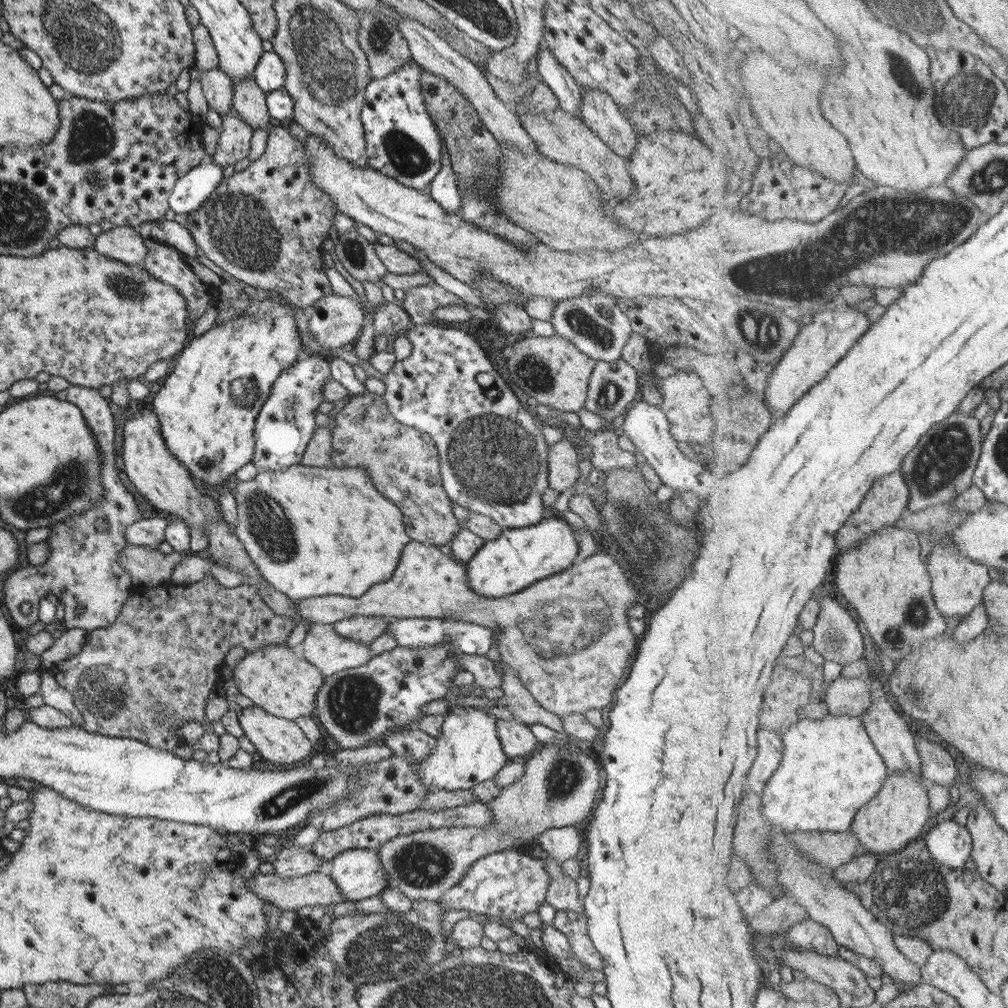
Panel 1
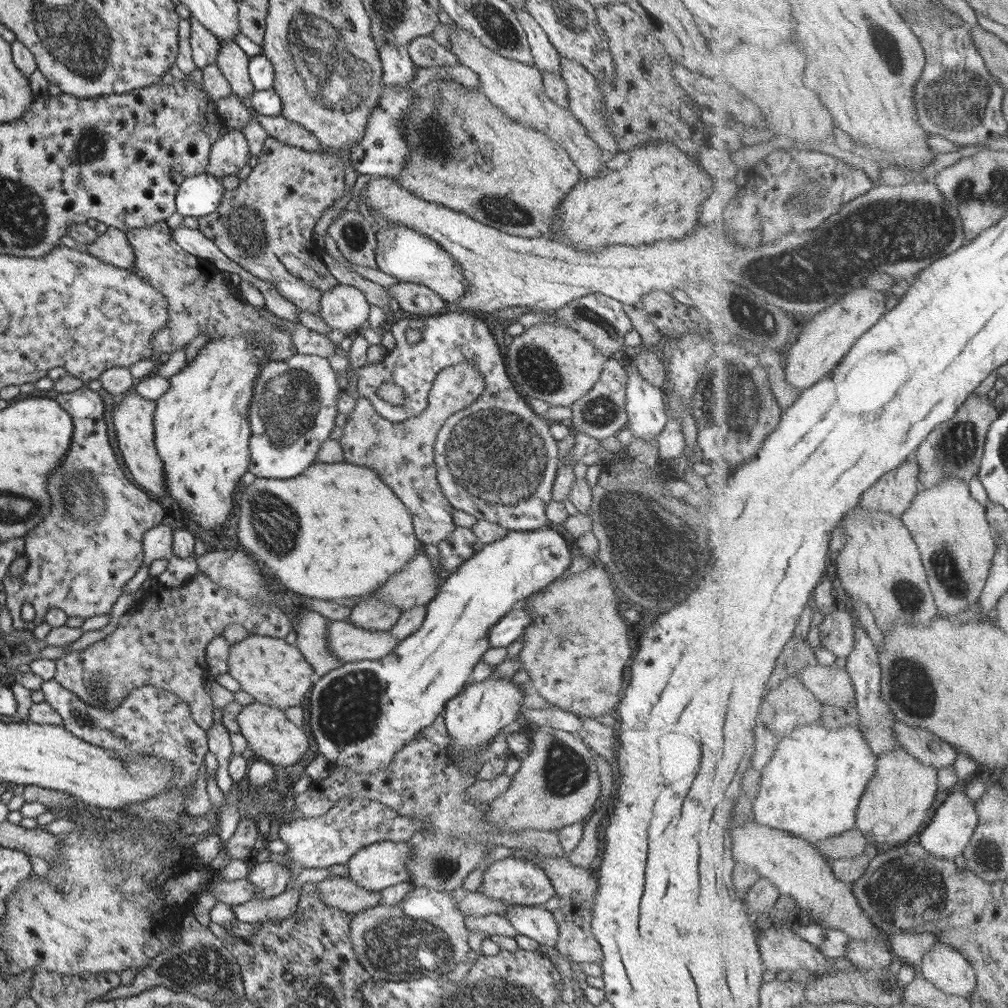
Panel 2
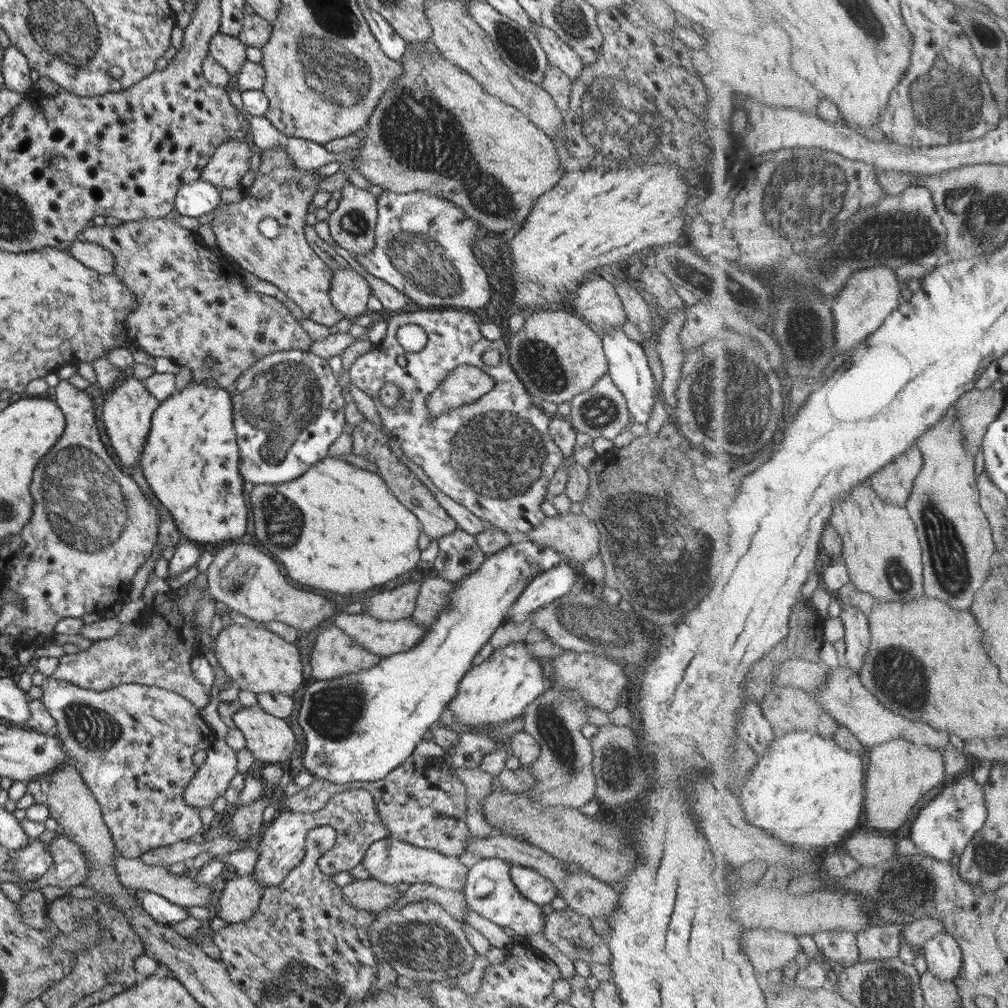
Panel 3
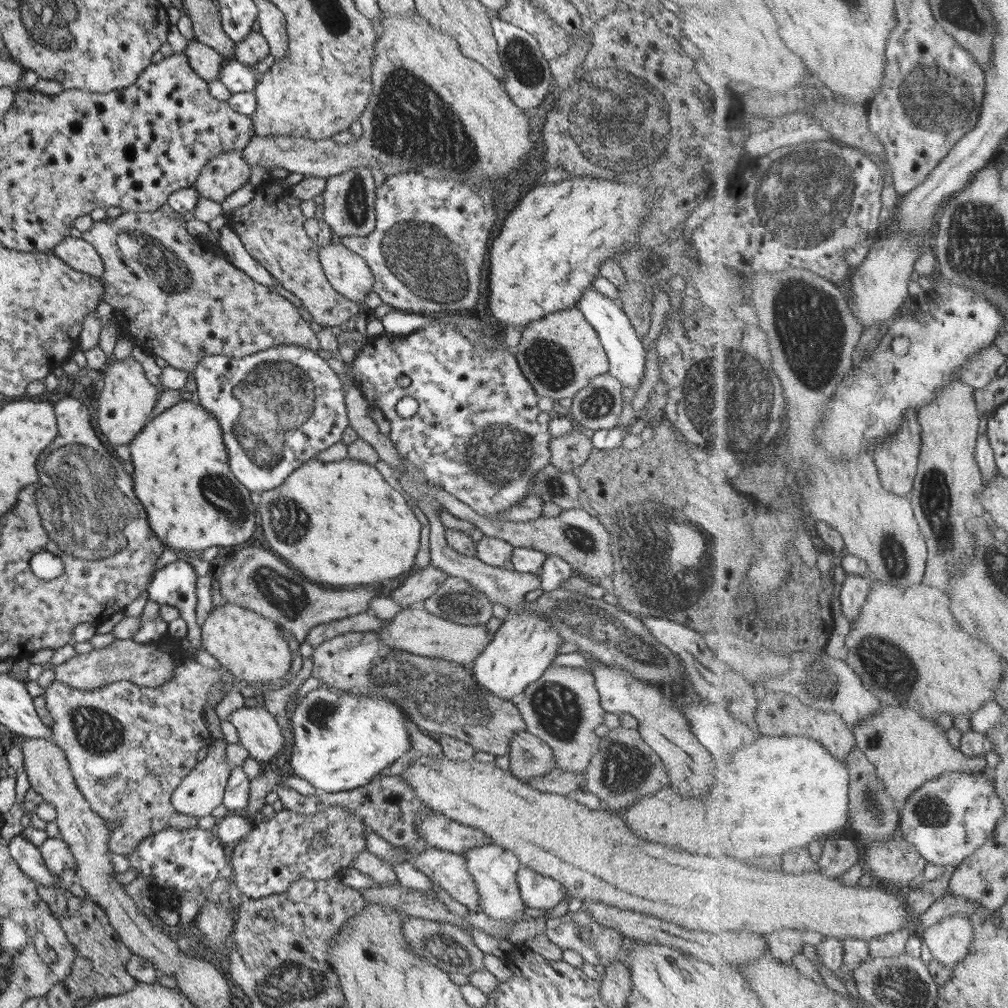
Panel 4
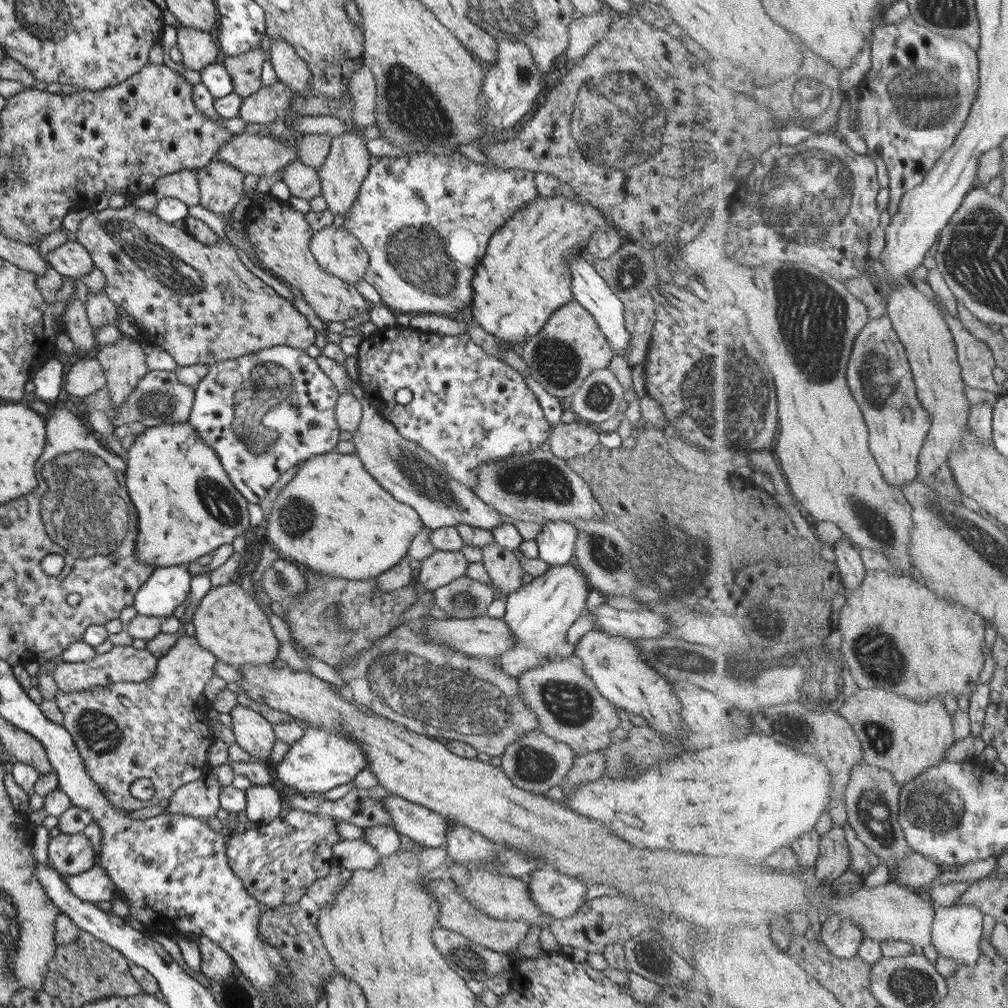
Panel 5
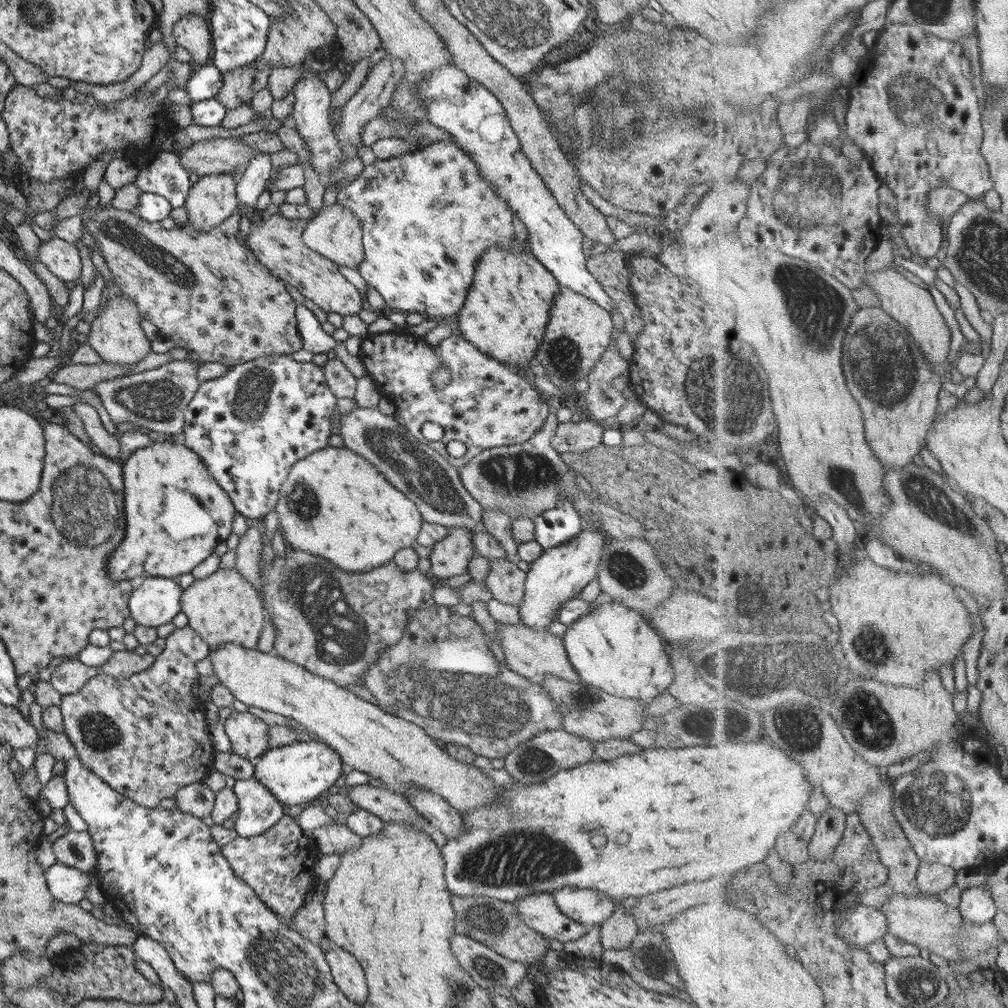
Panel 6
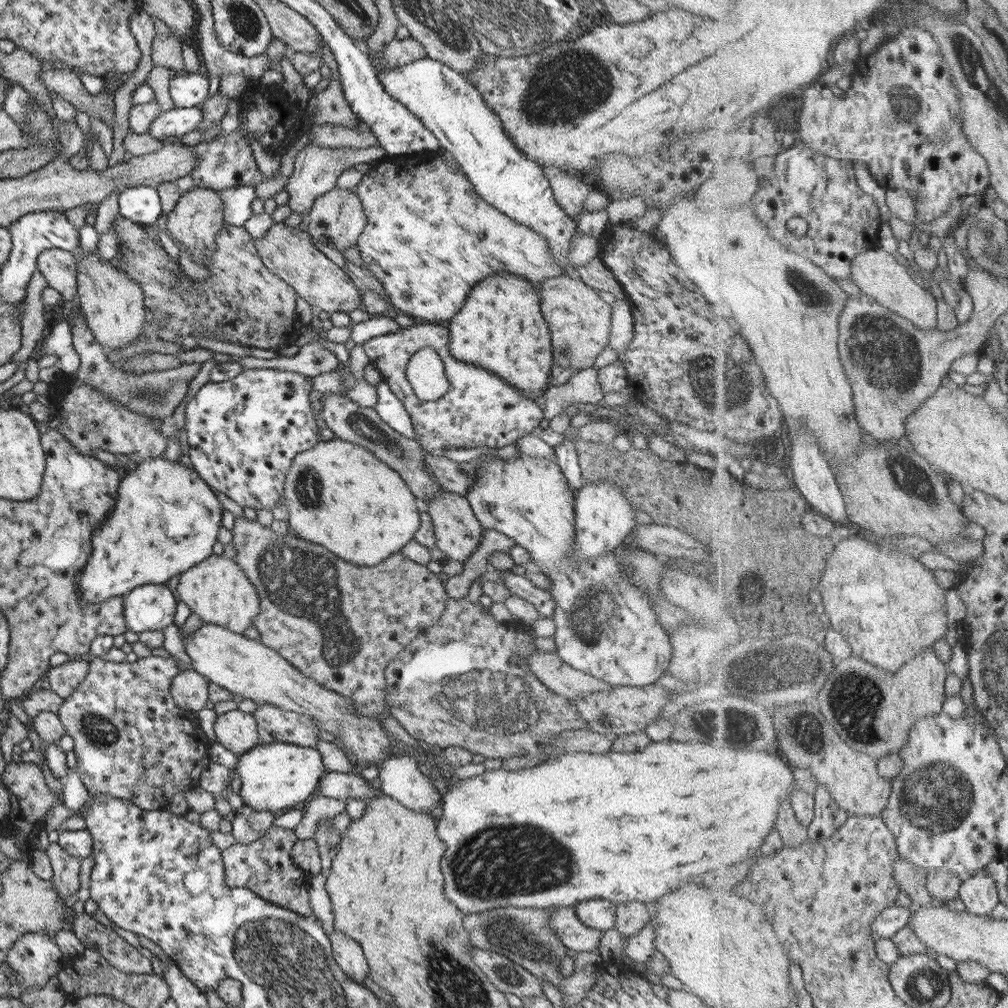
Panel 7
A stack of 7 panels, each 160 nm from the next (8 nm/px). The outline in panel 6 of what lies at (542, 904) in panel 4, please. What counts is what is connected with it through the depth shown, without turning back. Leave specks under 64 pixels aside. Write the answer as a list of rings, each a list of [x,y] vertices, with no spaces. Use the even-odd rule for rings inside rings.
[[[566,886],[549,892],[556,907],[570,920],[591,928],[600,926],[614,911],[613,899],[591,888],[571,888]]]

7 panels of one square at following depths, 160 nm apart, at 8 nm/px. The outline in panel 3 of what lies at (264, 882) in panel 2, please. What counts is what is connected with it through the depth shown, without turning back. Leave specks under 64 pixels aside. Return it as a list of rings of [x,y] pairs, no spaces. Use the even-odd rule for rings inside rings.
[[[252,873],[242,877],[235,876],[219,894],[218,903],[214,906],[215,917],[225,921],[226,925],[245,921],[252,916],[264,888],[265,886],[256,882]]]

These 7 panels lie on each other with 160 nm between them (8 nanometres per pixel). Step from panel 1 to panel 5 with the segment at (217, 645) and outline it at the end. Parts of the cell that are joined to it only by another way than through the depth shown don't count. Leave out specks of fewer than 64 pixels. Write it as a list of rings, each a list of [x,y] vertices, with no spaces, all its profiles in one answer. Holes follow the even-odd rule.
[[[113,645],[105,653],[95,654],[89,661],[65,662],[57,661],[57,666],[51,672],[52,679],[58,690],[63,692],[79,692],[91,689],[94,686],[106,686],[115,682],[141,682],[155,674],[156,660],[146,648],[135,649],[131,645]]]

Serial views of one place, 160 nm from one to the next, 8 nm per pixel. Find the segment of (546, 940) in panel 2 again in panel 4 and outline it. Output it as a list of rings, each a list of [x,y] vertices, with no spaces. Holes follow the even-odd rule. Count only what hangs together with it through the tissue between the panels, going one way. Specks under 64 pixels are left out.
[[[492,843],[469,847],[461,855],[465,859],[467,872],[475,883],[480,898],[481,913],[495,920],[518,921],[523,915],[521,912],[527,906],[521,900],[515,883],[516,872],[520,867],[517,855]]]

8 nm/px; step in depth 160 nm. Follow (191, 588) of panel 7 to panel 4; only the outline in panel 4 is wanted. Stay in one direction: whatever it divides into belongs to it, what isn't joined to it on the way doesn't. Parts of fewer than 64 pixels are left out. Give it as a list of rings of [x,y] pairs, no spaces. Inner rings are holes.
[[[225,602],[222,606],[217,605],[208,612],[204,623],[200,624],[200,646],[232,674],[233,682],[245,682],[251,685],[281,678],[289,669],[291,660],[287,643],[281,637],[280,628],[274,622],[254,610],[232,602]]]

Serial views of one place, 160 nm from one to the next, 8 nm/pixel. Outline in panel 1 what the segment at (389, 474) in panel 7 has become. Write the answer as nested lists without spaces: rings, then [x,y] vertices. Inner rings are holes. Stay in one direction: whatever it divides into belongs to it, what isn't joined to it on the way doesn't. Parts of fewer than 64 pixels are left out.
[[[299,463],[281,471],[261,471],[258,472],[253,480],[249,482],[238,482],[234,490],[235,503],[239,519],[233,524],[234,533],[237,540],[244,546],[251,562],[256,566],[257,571],[261,573],[263,579],[274,590],[281,592],[291,601],[303,598],[311,598],[326,595],[338,595],[351,598],[361,597],[365,590],[369,590],[375,584],[381,584],[391,578],[393,568],[397,566],[401,550],[405,544],[410,541],[408,534],[403,530],[401,524],[401,512],[395,508],[389,500],[385,500],[375,486],[371,484],[369,476],[359,468],[331,468],[326,467],[307,467]]]

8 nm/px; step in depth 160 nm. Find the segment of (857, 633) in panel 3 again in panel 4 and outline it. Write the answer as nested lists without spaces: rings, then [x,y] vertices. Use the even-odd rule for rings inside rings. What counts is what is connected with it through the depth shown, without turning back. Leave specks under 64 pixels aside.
[[[848,576],[844,580],[843,589],[840,592],[840,602],[847,618],[852,624],[860,615],[862,606],[871,594],[872,584],[866,576]]]

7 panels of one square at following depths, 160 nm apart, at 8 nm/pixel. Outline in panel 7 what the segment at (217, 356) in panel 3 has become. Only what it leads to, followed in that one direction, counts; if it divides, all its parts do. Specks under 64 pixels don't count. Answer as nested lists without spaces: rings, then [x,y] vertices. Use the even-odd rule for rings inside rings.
[[[118,215],[112,222],[117,234],[118,252],[121,252],[119,267],[125,271],[141,287],[144,294],[143,304],[149,311],[157,313],[165,322],[165,328],[173,330],[179,336],[187,336],[193,330],[205,328],[207,332],[221,332],[214,339],[231,344],[239,344],[244,348],[262,348],[263,350],[278,351],[283,346],[293,346],[303,327],[302,322],[294,311],[296,292],[278,276],[269,272],[254,247],[254,240],[242,226],[224,223],[215,236],[215,248],[204,254],[201,263],[208,268],[211,275],[206,279],[194,281],[179,269],[178,263],[170,261],[160,243],[150,240],[143,226],[131,222]]]

